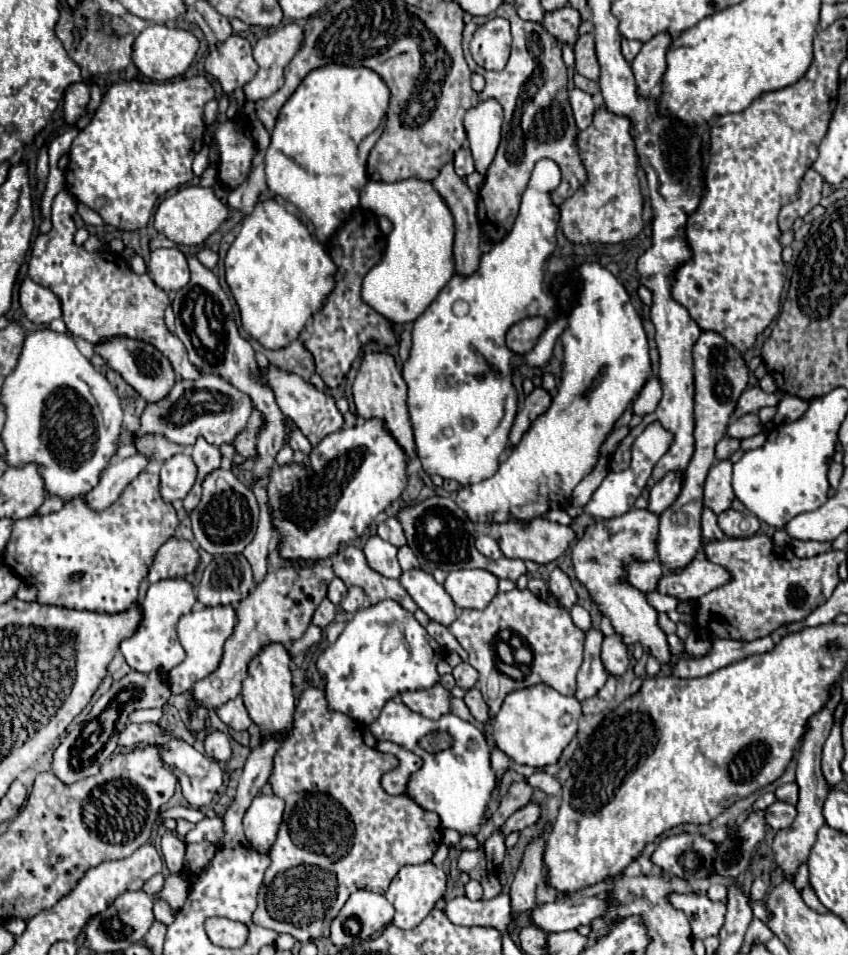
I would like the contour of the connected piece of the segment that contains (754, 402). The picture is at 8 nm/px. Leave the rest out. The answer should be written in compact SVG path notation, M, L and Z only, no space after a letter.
M759 386L747 388L739 398L739 404L735 408L733 418L739 418L739 416L749 414L749 412L759 412L765 406L777 406L779 398L783 398L783 392L779 392L779 390L775 394L767 394Z

